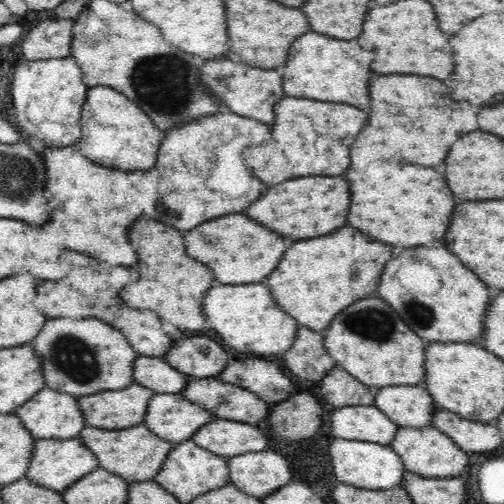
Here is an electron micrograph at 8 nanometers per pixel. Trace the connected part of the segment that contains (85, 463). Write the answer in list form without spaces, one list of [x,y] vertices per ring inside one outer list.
[[[76,436],[71,439],[36,439],[33,444],[33,453],[30,466],[25,476],[34,484],[55,491],[63,491],[74,484],[82,476],[99,467],[94,453]]]

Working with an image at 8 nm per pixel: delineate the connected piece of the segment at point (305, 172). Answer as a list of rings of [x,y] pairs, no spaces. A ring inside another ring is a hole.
[[[284,97],[275,108],[278,124],[272,124],[270,140],[244,150],[246,166],[266,184],[280,184],[294,176],[340,176],[350,166],[352,138],[366,124],[366,112],[348,104]]]

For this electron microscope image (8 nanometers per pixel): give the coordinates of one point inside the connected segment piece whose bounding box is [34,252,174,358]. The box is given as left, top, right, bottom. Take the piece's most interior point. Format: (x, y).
(91, 291)

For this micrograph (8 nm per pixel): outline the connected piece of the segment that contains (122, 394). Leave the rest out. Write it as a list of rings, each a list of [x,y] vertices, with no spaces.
[[[138,383],[115,391],[77,397],[88,426],[108,430],[130,428],[143,422],[150,397],[156,392]]]

